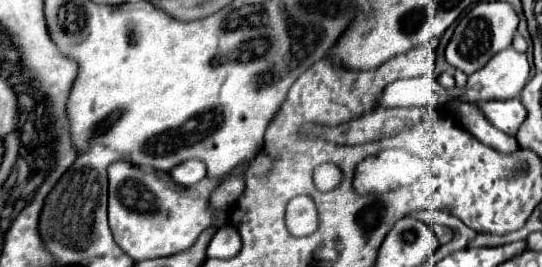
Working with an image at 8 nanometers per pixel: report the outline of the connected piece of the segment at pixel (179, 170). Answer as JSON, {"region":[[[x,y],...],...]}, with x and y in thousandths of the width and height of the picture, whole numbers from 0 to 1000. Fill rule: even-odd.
{"region":[[[345,596],[341,610],[330,610],[327,625],[319,625],[319,640],[312,648],[330,693],[349,700],[378,663],[378,610],[371,596]]]}

